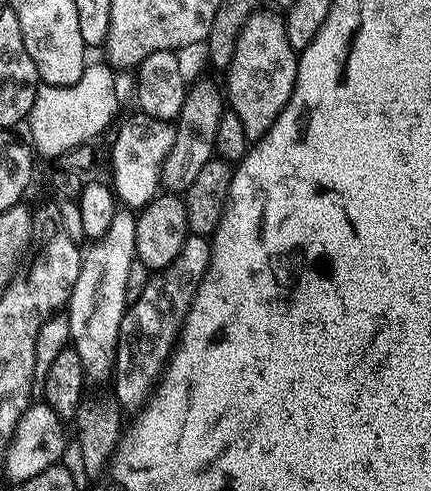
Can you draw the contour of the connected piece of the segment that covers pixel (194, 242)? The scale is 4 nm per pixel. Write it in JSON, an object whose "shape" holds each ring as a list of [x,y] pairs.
{"shape":[[[187,234],[184,245],[180,245],[180,253],[176,253],[164,270],[151,274],[144,285],[144,293],[140,293],[140,297],[136,297],[136,301],[129,304],[123,313],[112,380],[114,395],[124,406],[141,408],[157,384],[210,264],[210,245],[211,240],[207,236]]]}

